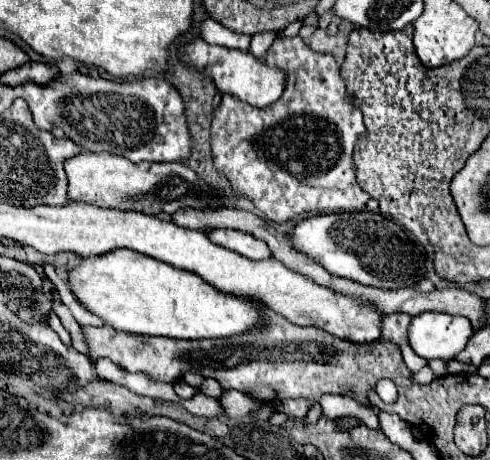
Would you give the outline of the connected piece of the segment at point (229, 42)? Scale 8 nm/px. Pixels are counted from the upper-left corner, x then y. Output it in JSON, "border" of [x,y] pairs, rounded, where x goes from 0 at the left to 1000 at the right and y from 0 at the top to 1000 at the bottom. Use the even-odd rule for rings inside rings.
{"border":[[[420,39],[412,52],[408,52],[408,74],[412,83],[424,91],[424,96],[445,96],[445,100],[457,100],[457,104],[482,104],[482,109],[506,109],[510,100],[510,78],[498,78],[498,74],[482,74],[457,57],[449,57],[441,43],[433,39]]]}

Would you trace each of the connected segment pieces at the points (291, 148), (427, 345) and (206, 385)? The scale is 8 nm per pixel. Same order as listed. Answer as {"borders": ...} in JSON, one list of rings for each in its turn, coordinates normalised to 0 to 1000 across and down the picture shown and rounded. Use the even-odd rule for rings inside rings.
{"borders":[[[[604,78],[580,87],[563,83],[543,113],[539,135],[584,157],[580,204],[543,235],[510,230],[465,204],[453,209],[449,230],[437,239],[429,291],[437,365],[465,387],[478,426],[506,430],[555,483],[588,483],[637,465],[743,452],[755,430],[727,400],[718,322],[747,283],[735,239],[727,239],[706,213],[706,187],[694,170],[694,143],[686,130],[669,117],[641,113],[616,83]]],[[[861,678],[833,709],[833,743],[841,761],[869,783],[922,783],[963,730],[963,704],[947,687],[906,678]]],[[[424,822],[424,826],[416,826],[416,830],[412,830],[412,839],[404,843],[404,852],[408,852],[408,857],[416,857],[416,861],[429,861],[429,865],[449,865],[457,848],[449,843],[449,835],[445,835],[441,826]]]]}

